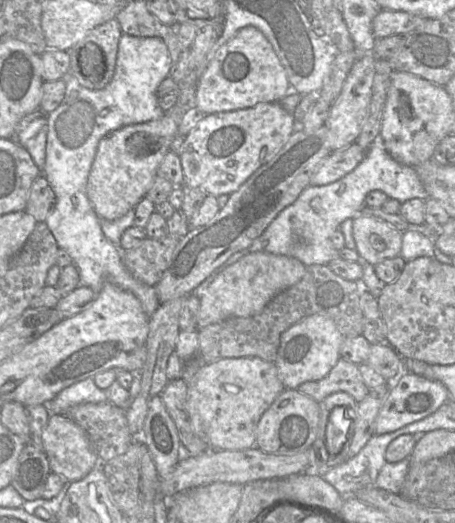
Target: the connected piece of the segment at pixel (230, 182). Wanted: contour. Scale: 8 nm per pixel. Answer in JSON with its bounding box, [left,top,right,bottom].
[180,102,296,195]

